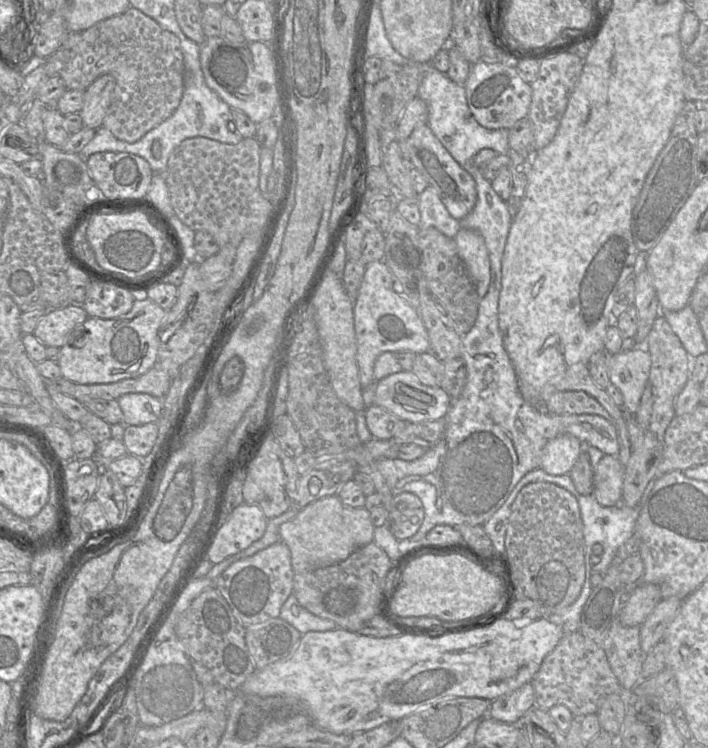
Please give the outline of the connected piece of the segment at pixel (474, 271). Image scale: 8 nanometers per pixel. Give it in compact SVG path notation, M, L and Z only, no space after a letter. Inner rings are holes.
M462 228L455 235L454 241L459 257L481 299L487 293L491 280L490 259L484 239L476 231Z

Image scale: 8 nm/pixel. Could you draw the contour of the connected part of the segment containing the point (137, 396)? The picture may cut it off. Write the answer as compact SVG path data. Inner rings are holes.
M145 393L124 394L117 399L117 402L123 412L123 423L117 423L117 424L140 426L151 422L157 423L162 413L162 400Z

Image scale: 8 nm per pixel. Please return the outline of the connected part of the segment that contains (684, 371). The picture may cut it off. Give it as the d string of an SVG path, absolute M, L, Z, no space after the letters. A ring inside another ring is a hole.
M663 314L654 321L646 341L636 345L634 349L648 351L651 356L649 384L652 386L654 403L649 430L655 434L659 441L664 441L665 431L675 416L675 400L689 379L692 358Z

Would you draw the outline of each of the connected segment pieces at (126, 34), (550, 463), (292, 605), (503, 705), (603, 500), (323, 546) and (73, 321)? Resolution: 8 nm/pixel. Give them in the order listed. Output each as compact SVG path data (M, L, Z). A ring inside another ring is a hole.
M132 6L124 13L102 20L81 33L70 32L60 49L70 51L69 60L59 73L67 89L86 90L98 77L105 74L115 78L114 91L102 125L122 141L138 141L168 119L181 102L184 91L184 60L179 38Z
M560 435L546 444L540 468L550 475L569 474L580 453L580 441L575 436Z
M293 593L282 605L279 618L288 622L302 635L310 631L342 629L335 622L317 617L303 608Z
M532 682L491 701L489 716L500 722L519 724L528 709L535 706L535 691Z
M604 454L594 470L593 493L604 507L618 505L622 497L624 466L618 457Z
M333 495L301 509L292 520L280 525L279 535L291 552L294 574L300 574L346 560L354 551L373 541L374 528L365 507L349 507Z
M71 303L59 309L48 309L38 321L33 335L45 346L61 348L69 333L88 318L82 303Z

